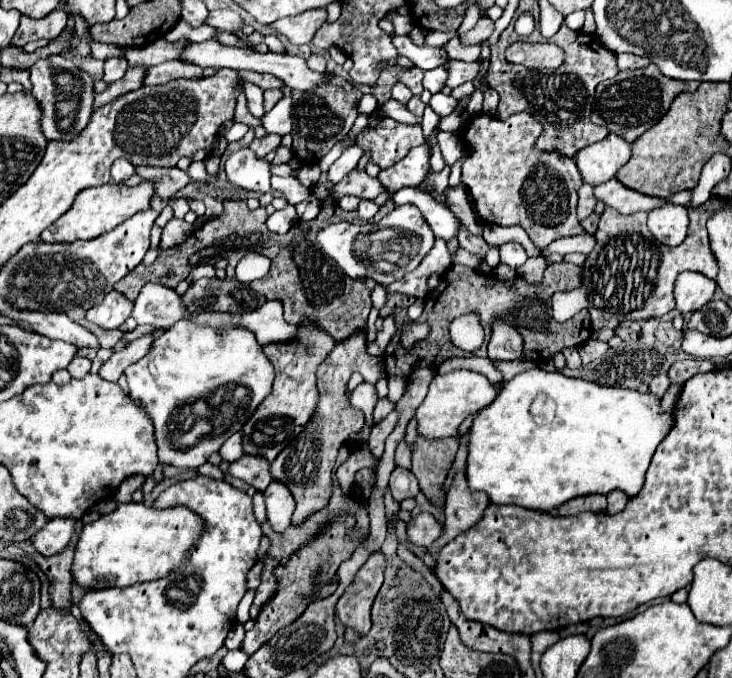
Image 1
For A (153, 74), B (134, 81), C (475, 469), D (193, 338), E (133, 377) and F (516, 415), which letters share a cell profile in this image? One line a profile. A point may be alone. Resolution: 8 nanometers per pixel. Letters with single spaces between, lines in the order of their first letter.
A
B
C F
D E

